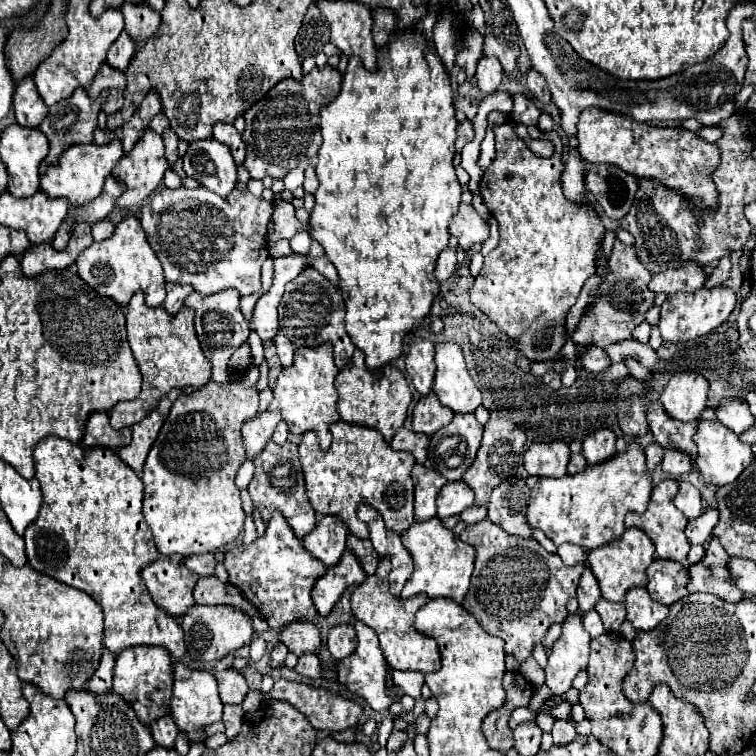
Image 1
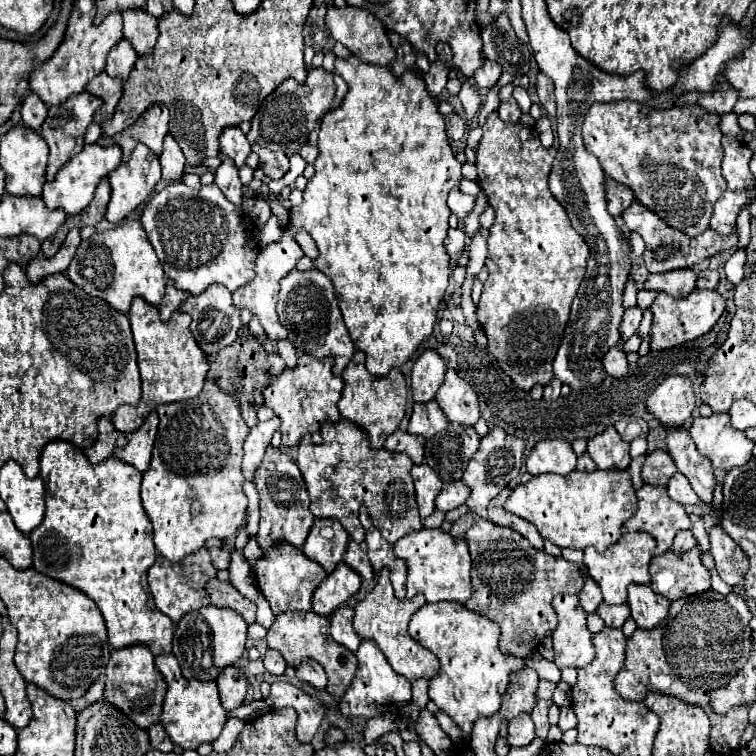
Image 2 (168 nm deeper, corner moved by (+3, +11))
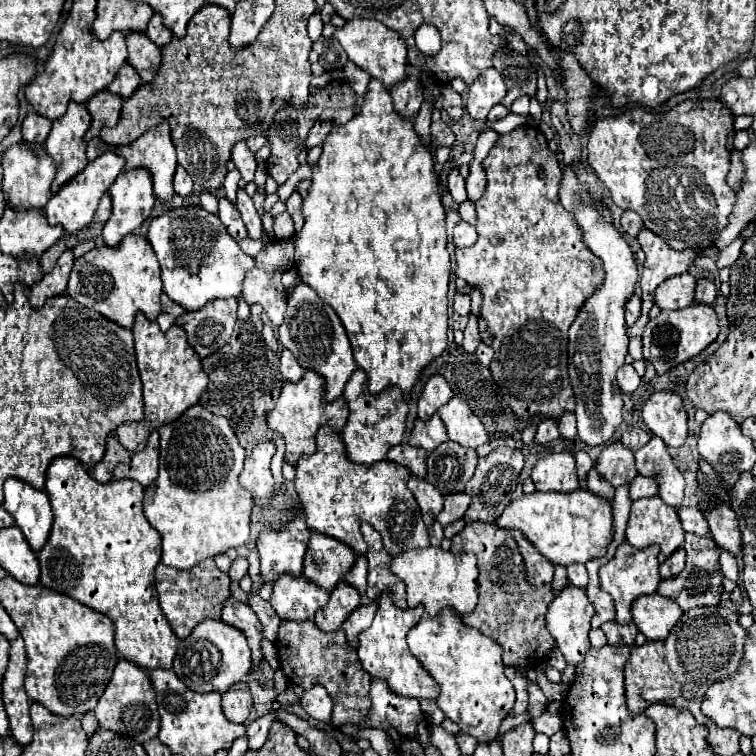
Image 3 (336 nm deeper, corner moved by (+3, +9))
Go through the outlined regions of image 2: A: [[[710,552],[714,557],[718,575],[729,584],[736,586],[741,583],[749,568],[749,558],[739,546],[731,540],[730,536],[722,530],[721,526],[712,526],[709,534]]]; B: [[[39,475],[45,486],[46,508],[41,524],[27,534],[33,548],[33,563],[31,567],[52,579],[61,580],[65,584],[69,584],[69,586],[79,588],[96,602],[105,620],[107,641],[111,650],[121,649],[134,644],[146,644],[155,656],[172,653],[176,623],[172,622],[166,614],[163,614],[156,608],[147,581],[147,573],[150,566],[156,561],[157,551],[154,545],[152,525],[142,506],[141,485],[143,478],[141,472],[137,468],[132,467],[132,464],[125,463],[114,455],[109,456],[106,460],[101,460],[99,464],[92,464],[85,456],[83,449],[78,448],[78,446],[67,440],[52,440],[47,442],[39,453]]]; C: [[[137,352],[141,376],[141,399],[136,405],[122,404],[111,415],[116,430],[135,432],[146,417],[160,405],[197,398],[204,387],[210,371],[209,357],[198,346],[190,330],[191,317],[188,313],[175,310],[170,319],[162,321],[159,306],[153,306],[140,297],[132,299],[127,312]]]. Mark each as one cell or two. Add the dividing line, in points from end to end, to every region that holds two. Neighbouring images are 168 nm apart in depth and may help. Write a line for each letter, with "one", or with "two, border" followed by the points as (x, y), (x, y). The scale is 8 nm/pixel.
A: one
B: one
C: one

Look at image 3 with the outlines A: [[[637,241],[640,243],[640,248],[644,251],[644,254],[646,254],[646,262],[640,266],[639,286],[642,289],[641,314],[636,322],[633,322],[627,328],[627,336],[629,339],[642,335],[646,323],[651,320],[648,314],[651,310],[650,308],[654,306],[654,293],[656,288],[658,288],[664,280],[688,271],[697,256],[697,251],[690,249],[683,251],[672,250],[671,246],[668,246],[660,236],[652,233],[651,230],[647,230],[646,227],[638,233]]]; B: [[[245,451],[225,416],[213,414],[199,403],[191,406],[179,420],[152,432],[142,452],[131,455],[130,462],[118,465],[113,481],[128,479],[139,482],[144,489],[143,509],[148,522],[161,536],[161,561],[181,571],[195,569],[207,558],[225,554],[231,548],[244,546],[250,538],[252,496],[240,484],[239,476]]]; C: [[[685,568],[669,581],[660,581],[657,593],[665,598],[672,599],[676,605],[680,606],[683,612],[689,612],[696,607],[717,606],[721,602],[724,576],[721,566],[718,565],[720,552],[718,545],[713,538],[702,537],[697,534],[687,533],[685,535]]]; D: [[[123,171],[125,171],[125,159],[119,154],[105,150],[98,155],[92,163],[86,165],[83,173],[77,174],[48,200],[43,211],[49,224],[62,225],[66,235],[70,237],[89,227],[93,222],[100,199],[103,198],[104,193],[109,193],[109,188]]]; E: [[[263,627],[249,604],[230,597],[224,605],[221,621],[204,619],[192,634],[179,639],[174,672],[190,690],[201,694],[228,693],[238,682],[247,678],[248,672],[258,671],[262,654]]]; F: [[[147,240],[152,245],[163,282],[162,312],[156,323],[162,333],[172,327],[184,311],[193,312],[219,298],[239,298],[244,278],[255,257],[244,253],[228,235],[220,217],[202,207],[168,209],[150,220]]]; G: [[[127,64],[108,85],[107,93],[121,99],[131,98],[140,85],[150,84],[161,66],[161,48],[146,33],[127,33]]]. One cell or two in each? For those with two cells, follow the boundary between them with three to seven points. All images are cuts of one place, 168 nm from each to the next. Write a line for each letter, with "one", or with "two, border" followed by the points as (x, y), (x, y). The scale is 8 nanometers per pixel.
A: one
B: two, border (159, 431), (158, 474), (145, 489)
C: one
D: one
E: two, border (221, 621), (233, 625), (244, 636), (250, 649), (251, 669)
F: two, border (163, 293), (174, 301), (184, 310)
G: two, border (127, 62), (135, 71), (142, 84)

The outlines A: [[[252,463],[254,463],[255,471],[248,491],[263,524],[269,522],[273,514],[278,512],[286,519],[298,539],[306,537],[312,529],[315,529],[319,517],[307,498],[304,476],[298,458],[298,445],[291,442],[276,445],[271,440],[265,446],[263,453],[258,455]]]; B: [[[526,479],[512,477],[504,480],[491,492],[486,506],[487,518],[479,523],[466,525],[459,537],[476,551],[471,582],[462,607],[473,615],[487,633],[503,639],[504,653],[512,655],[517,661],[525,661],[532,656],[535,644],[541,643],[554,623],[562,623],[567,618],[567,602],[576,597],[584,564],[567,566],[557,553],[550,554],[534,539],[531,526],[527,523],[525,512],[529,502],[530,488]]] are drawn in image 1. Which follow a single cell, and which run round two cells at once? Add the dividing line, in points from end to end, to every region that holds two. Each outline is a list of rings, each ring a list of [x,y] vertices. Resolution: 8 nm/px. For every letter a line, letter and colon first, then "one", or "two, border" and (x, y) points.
A: one
B: two, border (486, 519), (489, 519), (511, 534), (524, 538), (533, 538)

